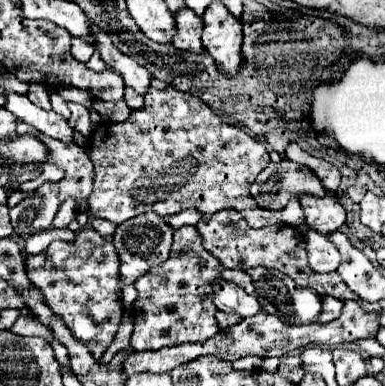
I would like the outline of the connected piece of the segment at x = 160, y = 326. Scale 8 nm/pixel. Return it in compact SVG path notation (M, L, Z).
M181 227L173 233L173 247L169 253L169 259L163 261L161 265L155 265L153 269L149 269L149 273L145 273L143 277L139 277L135 281L135 289L137 289L137 299L133 303L133 335L131 335L131 347L135 351L149 351L149 349L161 349L161 347L171 347L177 343L195 343L195 341L207 341L209 337L213 337L215 333L219 333L219 325L215 319L217 307L213 305L213 281L219 281L221 277L225 277L225 281L233 281L235 285L239 285L241 289L245 289L249 295L255 291L251 277L245 271L233 271L233 269L225 269L205 247L203 247L203 239L197 231L197 227Z

